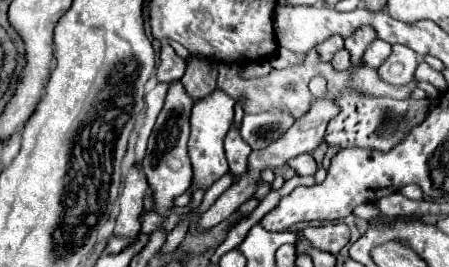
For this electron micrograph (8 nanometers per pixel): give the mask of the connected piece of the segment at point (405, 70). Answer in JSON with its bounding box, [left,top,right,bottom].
[378,44,418,86]

